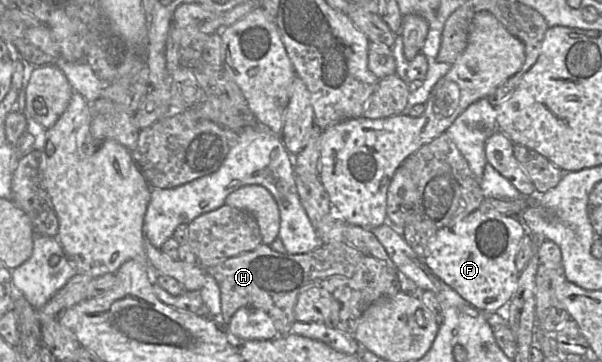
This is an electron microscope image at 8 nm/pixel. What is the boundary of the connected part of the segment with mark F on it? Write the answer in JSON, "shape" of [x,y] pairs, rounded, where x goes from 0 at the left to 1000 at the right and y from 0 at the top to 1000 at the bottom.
{"shape":[[[794,577],[756,619],[728,633],[708,685],[703,721],[731,773],[787,848],[799,859],[824,862],[846,837],[859,801],[864,751],[855,715],[872,641],[855,599],[806,588]]]}

